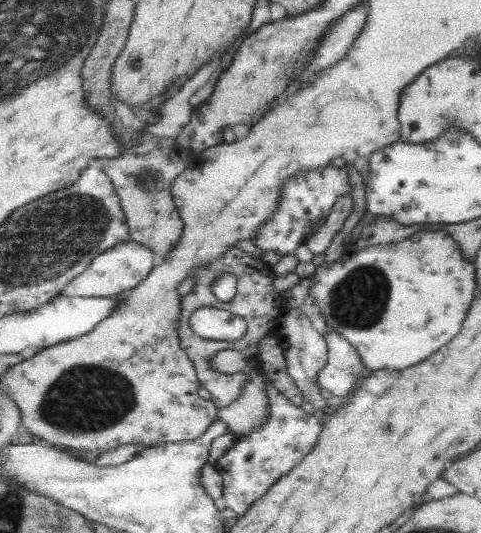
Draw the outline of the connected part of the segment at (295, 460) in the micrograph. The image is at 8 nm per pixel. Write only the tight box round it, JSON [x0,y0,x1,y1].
[214,381,323,517]

